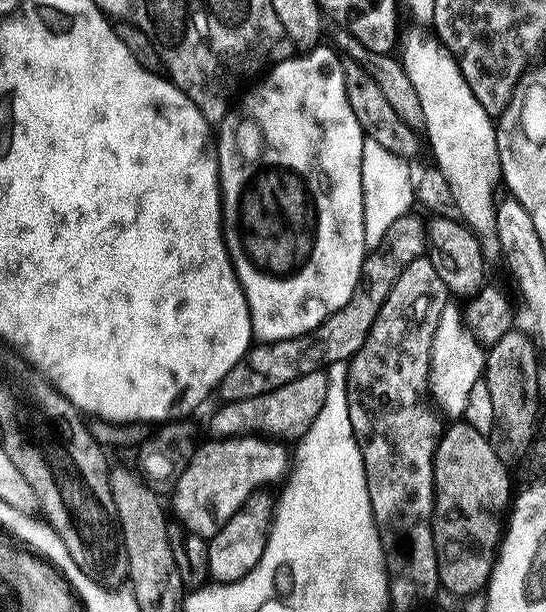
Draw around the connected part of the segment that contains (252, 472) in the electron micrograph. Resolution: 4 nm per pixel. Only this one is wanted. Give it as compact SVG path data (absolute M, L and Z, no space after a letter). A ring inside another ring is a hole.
M255 435L233 436L231 438L210 438L207 444L199 443L195 447L192 456L196 461L202 460L200 465L191 463L185 470L177 473L174 484L174 512L187 533L203 538L213 538L218 535L219 528L234 517L242 508L242 503L251 494L264 486L268 480L276 480L280 476L285 477L288 472L288 460L286 464L287 445L282 442L270 442L265 444L265 439L257 438Z

